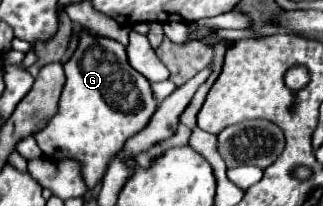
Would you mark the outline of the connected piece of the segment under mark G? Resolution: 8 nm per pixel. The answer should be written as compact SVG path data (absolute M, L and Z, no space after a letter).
M81 30L79 44L77 44L73 56L63 64L63 70L65 70L65 86L63 86L63 94L59 100L59 110L47 122L47 126L43 130L35 132L35 140L37 140L37 146L41 148L43 156L49 156L51 160L59 160L59 158L83 160L85 182L89 188L93 188L103 178L107 160L123 148L127 138L135 136L149 122L157 104L155 104L149 82L143 76L139 76L135 70L131 70L131 66L127 62L125 46L115 42L113 38L105 38L105 36L91 34L89 30Z

